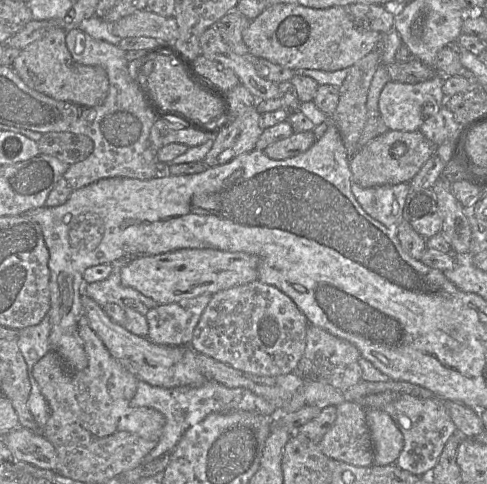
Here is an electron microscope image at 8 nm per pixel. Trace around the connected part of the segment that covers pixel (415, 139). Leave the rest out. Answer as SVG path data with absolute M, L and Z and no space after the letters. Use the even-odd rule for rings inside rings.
M389 129L351 155L349 163L353 182L366 188L409 183L430 158L436 147L420 130L399 131Z

